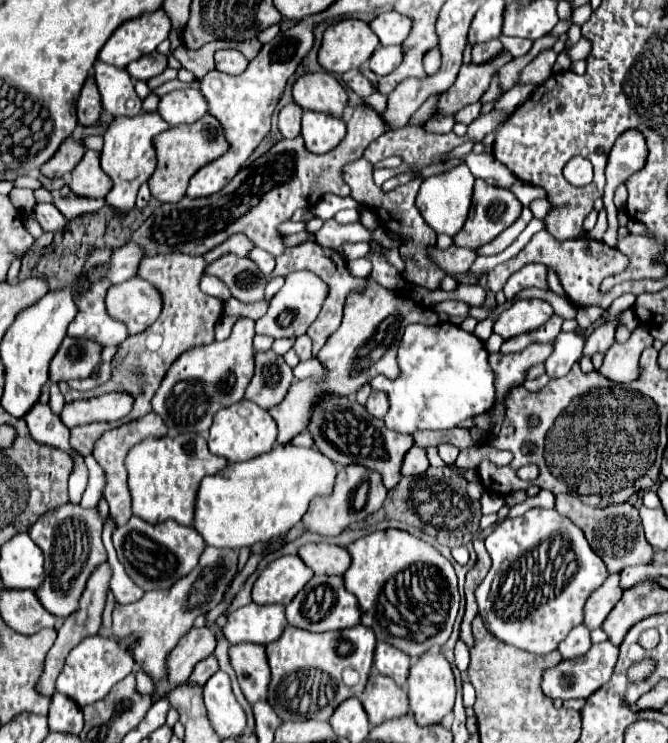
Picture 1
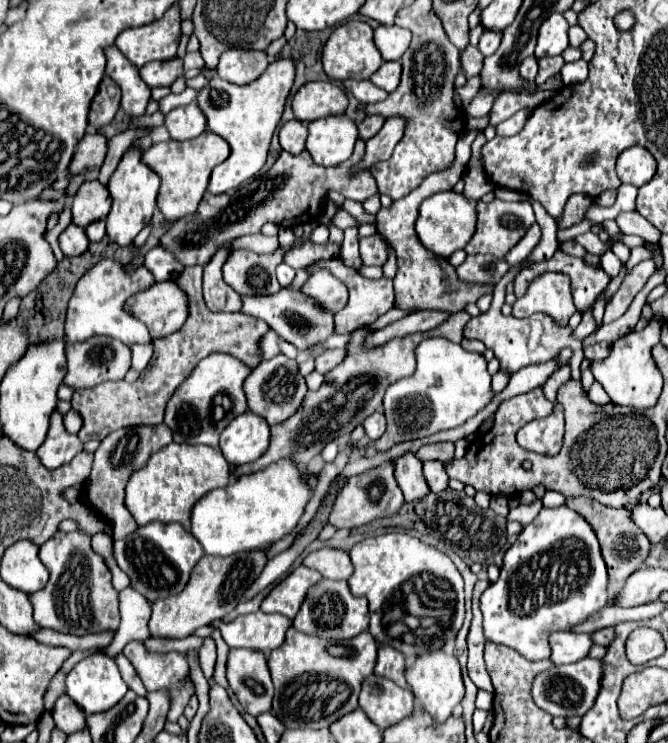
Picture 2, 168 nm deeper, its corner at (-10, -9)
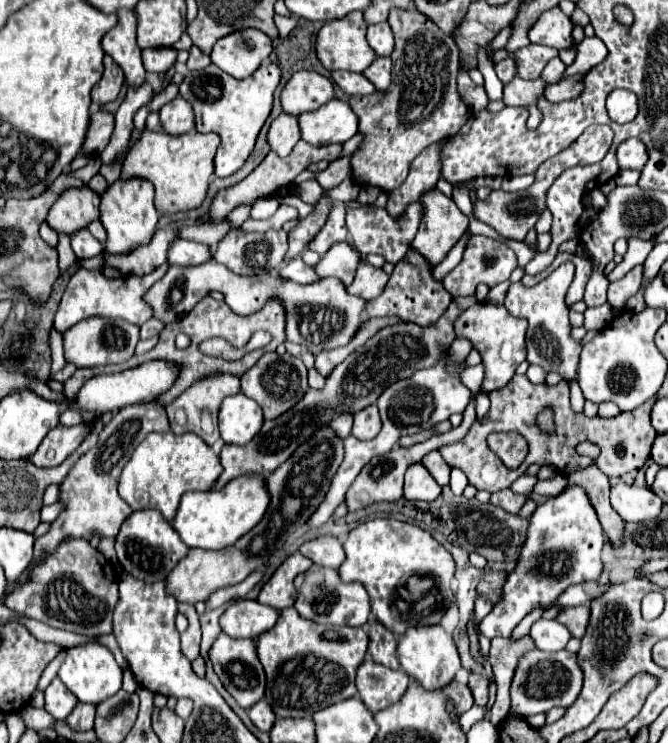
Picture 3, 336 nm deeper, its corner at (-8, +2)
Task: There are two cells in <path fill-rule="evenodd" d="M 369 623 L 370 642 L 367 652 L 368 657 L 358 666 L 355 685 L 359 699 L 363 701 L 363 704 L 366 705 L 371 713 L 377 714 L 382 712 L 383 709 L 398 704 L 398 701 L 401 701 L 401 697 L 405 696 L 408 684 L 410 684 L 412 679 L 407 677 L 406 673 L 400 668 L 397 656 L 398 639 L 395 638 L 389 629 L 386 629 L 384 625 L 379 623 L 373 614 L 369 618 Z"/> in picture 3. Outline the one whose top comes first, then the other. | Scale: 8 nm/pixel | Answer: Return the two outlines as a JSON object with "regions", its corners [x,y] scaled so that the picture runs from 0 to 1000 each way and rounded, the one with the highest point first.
{"regions":[[[[555,826],[552,832],[552,869],[551,884],[563,892],[581,898],[587,902],[600,902],[599,891],[594,883],[594,859],[578,847],[575,841],[563,834],[563,829]]],[[[549,884],[536,896],[531,913],[534,937],[555,960],[564,961],[596,948],[615,915],[603,902],[582,900]]]]}

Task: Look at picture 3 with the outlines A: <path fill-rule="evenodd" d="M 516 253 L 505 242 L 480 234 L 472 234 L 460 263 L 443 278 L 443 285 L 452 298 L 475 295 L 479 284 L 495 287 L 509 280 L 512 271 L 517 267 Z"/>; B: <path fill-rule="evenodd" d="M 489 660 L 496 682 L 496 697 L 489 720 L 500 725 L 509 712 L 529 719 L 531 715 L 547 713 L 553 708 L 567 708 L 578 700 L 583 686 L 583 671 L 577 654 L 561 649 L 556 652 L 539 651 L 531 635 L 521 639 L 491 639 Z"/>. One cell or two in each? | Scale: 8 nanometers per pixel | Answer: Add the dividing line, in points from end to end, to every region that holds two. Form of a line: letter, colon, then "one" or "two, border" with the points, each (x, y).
A: one
B: two, border (534, 647), (517, 662), (514, 669), (509, 691), (510, 711)

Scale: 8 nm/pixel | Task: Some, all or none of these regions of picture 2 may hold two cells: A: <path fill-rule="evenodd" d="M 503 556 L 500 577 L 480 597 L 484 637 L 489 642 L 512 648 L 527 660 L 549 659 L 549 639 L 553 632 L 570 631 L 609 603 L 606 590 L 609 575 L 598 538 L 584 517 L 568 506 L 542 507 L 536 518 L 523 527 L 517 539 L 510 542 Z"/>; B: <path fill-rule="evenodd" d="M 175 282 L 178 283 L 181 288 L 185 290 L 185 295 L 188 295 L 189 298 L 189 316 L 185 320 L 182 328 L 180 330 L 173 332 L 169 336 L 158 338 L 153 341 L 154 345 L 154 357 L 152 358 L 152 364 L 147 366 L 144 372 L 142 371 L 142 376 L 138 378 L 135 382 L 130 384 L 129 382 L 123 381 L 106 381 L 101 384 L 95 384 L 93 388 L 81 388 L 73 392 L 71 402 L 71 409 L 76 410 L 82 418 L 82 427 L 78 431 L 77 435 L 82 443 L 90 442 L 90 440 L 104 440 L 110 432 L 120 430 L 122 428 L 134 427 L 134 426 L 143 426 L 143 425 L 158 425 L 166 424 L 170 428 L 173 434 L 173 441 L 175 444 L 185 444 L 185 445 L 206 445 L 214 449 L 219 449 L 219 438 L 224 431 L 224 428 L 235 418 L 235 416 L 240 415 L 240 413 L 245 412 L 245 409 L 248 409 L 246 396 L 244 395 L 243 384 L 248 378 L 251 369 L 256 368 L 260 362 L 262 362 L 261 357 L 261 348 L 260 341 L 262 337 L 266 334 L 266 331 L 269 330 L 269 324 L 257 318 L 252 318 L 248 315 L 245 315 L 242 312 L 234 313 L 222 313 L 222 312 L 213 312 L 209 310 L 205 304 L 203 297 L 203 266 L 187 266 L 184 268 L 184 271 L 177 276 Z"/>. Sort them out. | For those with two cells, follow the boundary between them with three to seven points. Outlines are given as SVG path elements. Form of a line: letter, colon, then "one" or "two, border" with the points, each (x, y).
A: one
B: two, border (250, 369), (227, 353), (215, 352), (207, 355), (193, 368), (167, 401), (163, 422)

